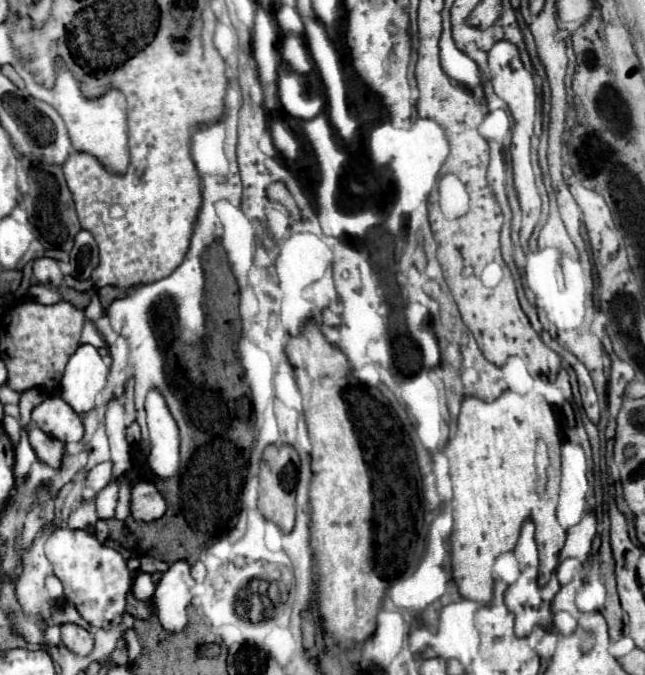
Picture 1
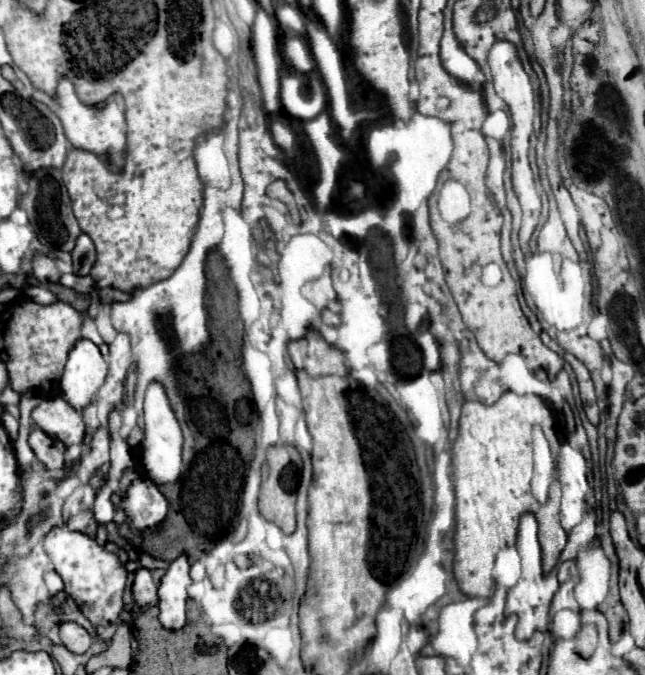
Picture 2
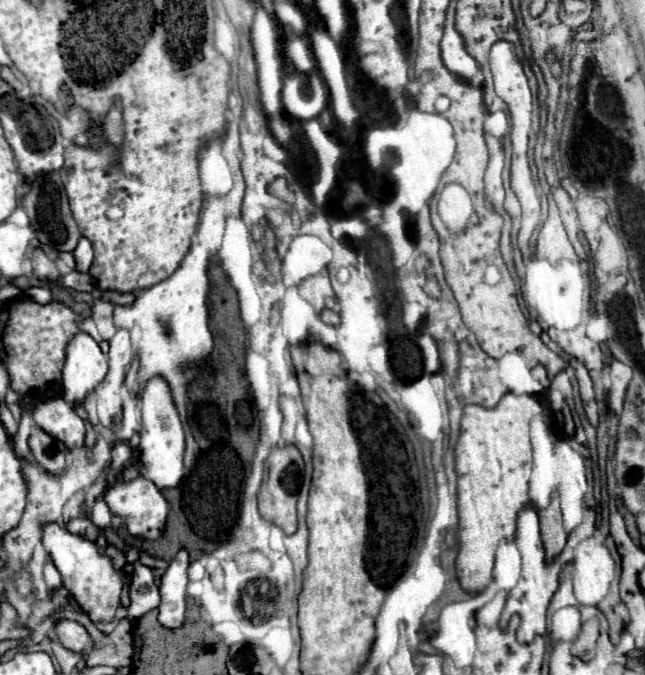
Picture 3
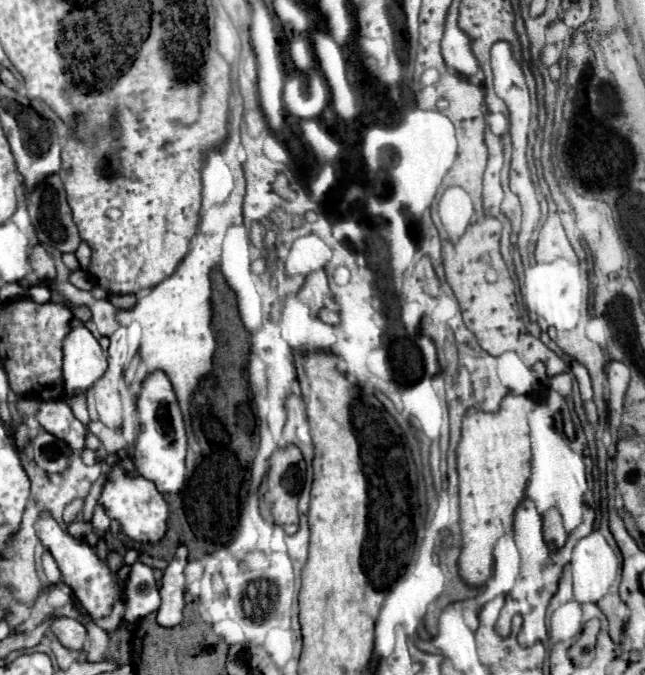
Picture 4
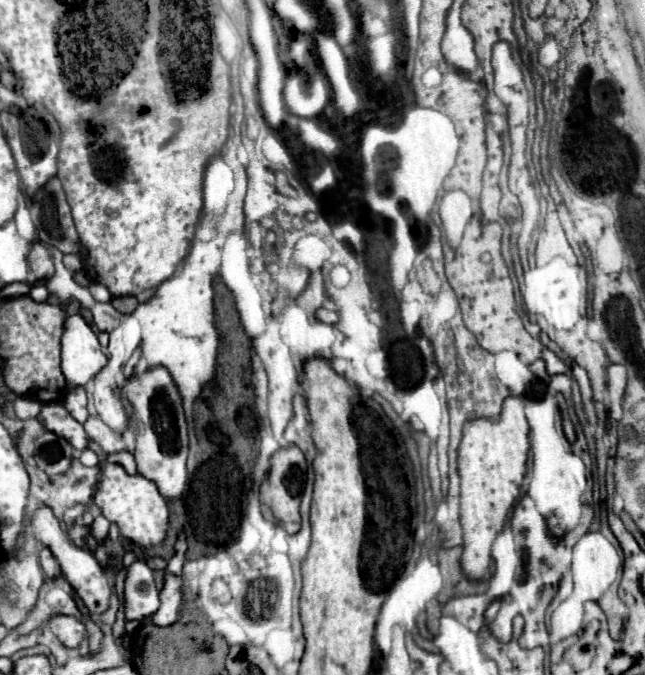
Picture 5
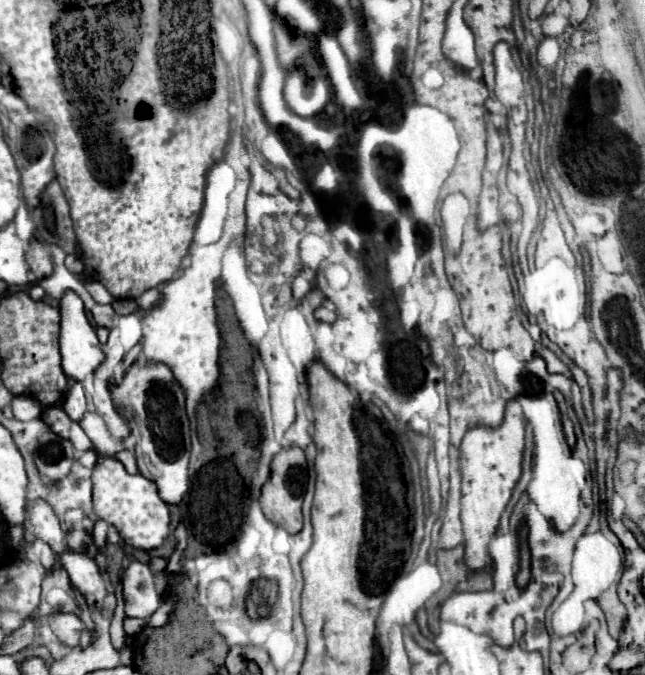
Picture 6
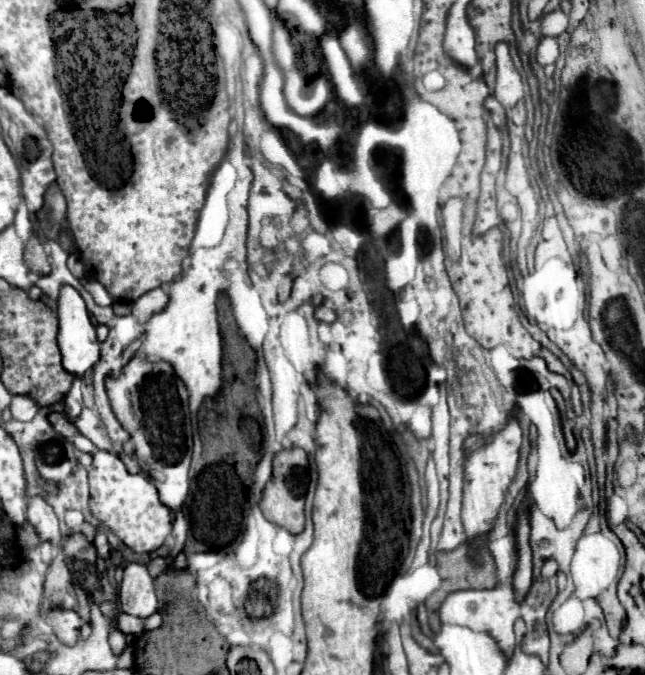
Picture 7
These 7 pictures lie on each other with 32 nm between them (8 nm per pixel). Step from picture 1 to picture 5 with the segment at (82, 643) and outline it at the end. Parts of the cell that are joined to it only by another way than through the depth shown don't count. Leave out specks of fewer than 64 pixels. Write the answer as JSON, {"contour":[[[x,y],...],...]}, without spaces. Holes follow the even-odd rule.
{"contour":[[[52,616],[48,626],[58,636],[58,640],[68,648],[80,648],[82,640],[86,638],[84,624],[72,616]]]}

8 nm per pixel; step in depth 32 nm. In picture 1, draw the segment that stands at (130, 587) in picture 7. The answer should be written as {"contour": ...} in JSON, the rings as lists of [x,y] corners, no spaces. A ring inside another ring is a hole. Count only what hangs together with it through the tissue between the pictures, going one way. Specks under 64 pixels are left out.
{"contour":[[[138,574],[134,580],[134,596],[138,600],[148,600],[148,598],[152,598],[152,592],[154,592],[152,576],[150,574]]]}

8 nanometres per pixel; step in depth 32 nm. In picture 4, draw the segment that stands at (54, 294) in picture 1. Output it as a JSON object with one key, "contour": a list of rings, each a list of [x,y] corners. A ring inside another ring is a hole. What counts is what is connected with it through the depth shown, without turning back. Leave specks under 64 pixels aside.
{"contour":[[[43,284],[32,286],[32,288],[28,288],[28,296],[30,296],[32,300],[36,300],[36,302],[44,304],[44,302],[48,302],[48,300],[50,300],[51,290],[47,285],[43,286]]]}

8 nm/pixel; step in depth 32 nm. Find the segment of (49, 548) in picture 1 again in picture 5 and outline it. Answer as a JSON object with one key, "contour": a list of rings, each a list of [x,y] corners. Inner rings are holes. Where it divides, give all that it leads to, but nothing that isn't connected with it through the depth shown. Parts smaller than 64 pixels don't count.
{"contour":[[[42,506],[36,510],[34,514],[34,520],[32,520],[32,528],[34,528],[34,536],[52,550],[54,558],[58,560],[60,564],[60,570],[62,570],[62,576],[66,578],[66,582],[74,588],[74,592],[82,598],[82,602],[86,604],[86,608],[90,610],[90,614],[104,614],[108,610],[108,604],[110,604],[110,596],[114,594],[114,588],[110,586],[108,582],[108,574],[106,570],[98,564],[98,560],[94,558],[94,554],[86,548],[86,546],[76,546],[68,534],[60,528],[58,520],[54,518],[52,510]]]}

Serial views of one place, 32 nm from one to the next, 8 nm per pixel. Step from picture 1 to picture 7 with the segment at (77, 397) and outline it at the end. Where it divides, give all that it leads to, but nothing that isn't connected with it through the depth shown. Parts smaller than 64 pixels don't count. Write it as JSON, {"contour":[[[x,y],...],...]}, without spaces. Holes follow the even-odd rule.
{"contour":[[[62,286],[62,290],[60,290],[58,322],[60,322],[58,324],[58,346],[60,346],[60,352],[62,352],[64,370],[70,372],[76,378],[88,376],[102,356],[100,354],[100,342],[96,338],[96,328],[92,326],[92,322],[88,318],[88,310],[86,310],[82,296],[70,286]]]}

